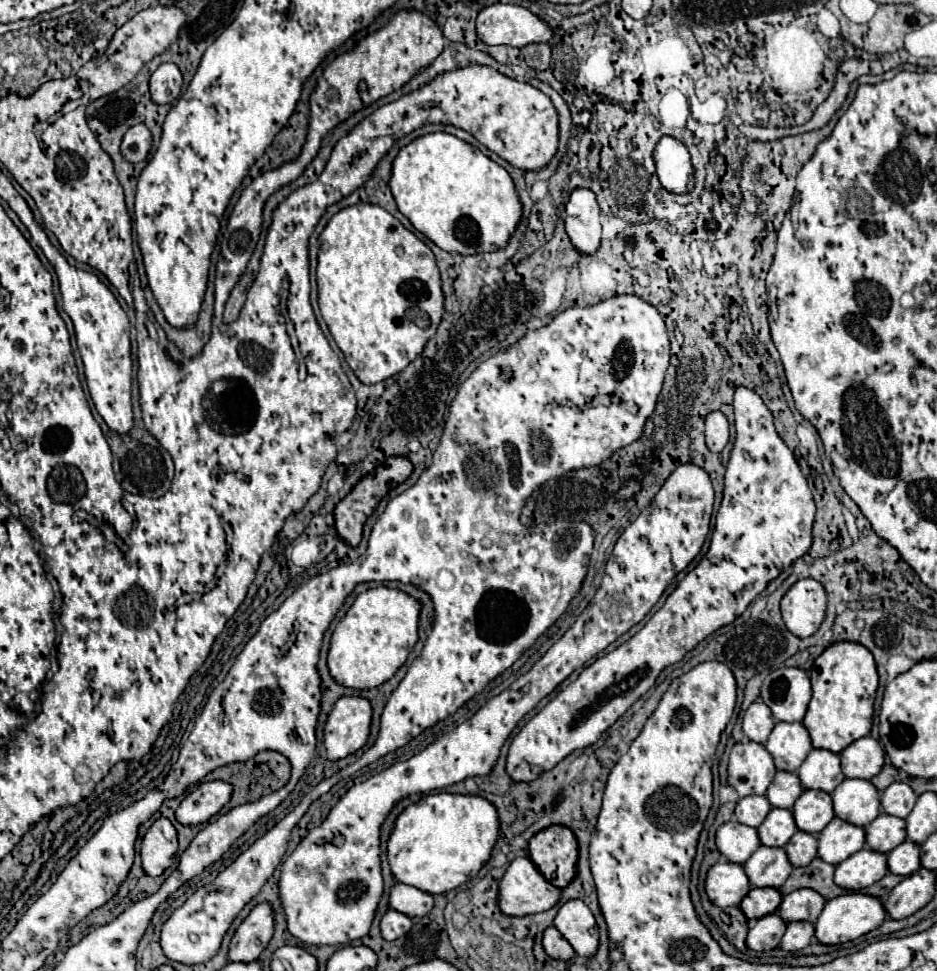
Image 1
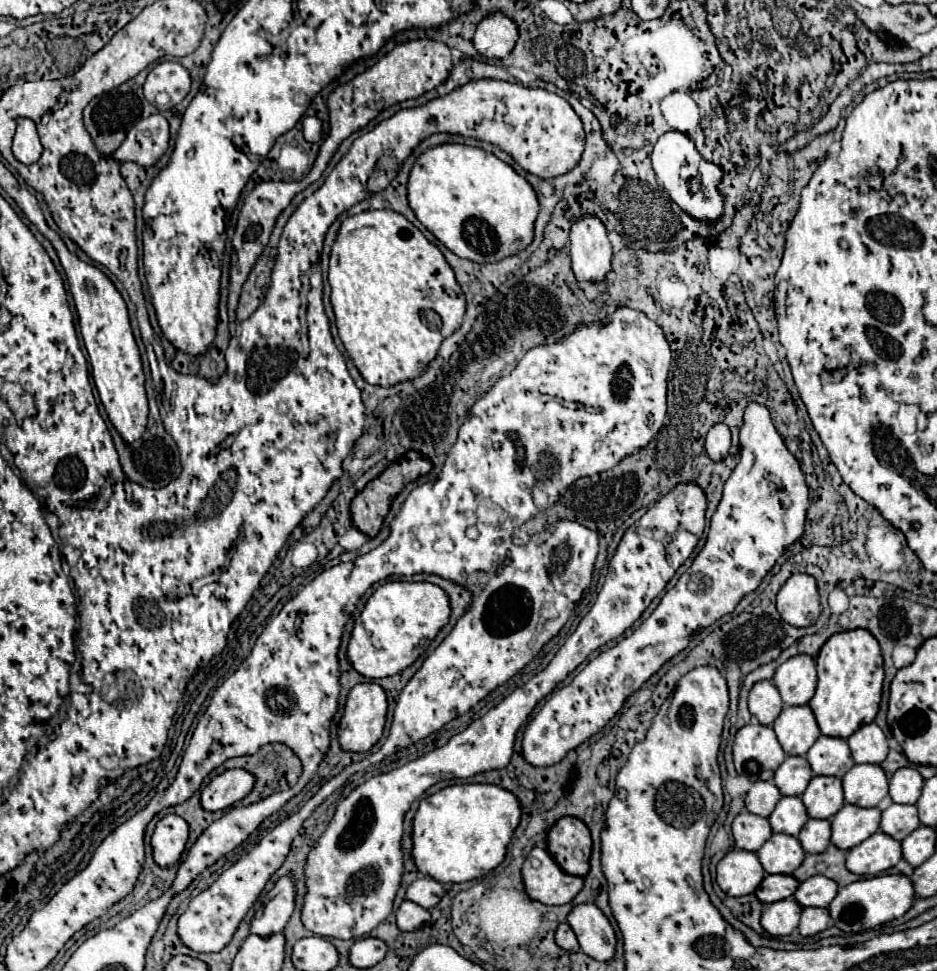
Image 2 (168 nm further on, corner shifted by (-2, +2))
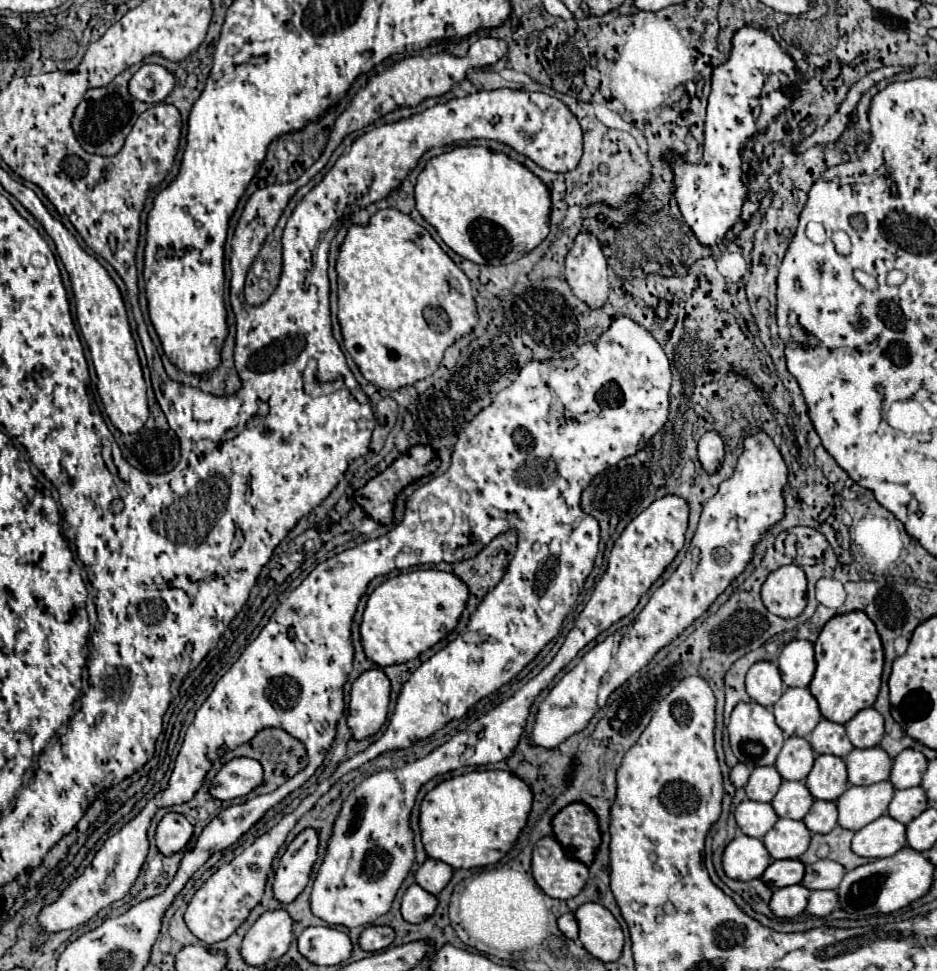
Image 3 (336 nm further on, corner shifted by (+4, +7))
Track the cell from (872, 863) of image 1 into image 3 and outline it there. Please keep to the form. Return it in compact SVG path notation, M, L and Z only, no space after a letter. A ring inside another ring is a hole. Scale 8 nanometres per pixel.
M881 815L873 823L855 831L851 847L861 857L879 859L895 855L901 847L905 847L905 843L905 825L889 815Z

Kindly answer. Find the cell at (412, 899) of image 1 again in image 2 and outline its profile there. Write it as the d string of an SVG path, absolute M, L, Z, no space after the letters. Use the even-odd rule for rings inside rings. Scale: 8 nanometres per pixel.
M419 876L407 888L407 894L405 894L407 900L411 900L411 902L427 908L427 910L431 910L433 906L437 906L437 902L441 900L441 896L443 896L443 886L437 880L429 878L429 876Z

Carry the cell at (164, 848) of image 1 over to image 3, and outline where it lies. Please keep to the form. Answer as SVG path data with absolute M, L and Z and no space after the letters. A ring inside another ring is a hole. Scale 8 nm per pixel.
M167 813L157 827L155 839L163 855L173 855L187 845L191 835L193 835L193 825L187 821L185 815Z

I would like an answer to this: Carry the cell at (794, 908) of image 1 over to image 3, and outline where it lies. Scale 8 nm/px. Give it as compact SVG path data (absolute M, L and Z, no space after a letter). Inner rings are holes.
M821 859L807 867L807 873L801 885L805 885L811 891L837 889L843 875L845 875L845 867L841 867L841 863L833 863L831 859Z

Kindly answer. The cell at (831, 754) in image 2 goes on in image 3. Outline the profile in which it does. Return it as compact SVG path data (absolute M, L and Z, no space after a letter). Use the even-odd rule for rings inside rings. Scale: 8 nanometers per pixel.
M821 719L817 723L817 727L811 733L809 743L817 755L831 753L837 757L845 757L845 755L849 755L849 751L853 751L853 745L849 743L849 739L845 735L845 727L841 723L833 723L829 719Z

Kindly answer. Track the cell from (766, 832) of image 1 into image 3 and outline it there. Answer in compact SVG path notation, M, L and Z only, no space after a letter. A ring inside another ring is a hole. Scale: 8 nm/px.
M783 781L771 805L779 817L789 819L803 819L813 805L813 795L805 787L805 781Z

